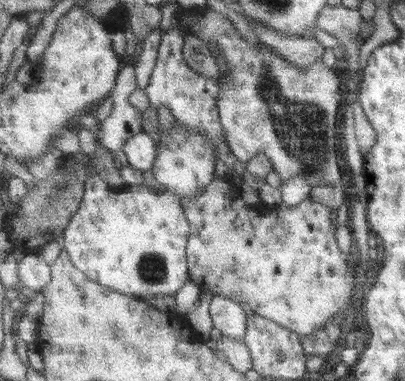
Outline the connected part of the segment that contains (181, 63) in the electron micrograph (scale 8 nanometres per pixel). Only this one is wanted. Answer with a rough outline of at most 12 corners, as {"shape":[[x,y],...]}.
{"shape":[[185,28],[165,32],[151,85],[153,107],[168,106],[190,130],[204,130],[232,172],[220,115],[221,84],[185,60]]}

